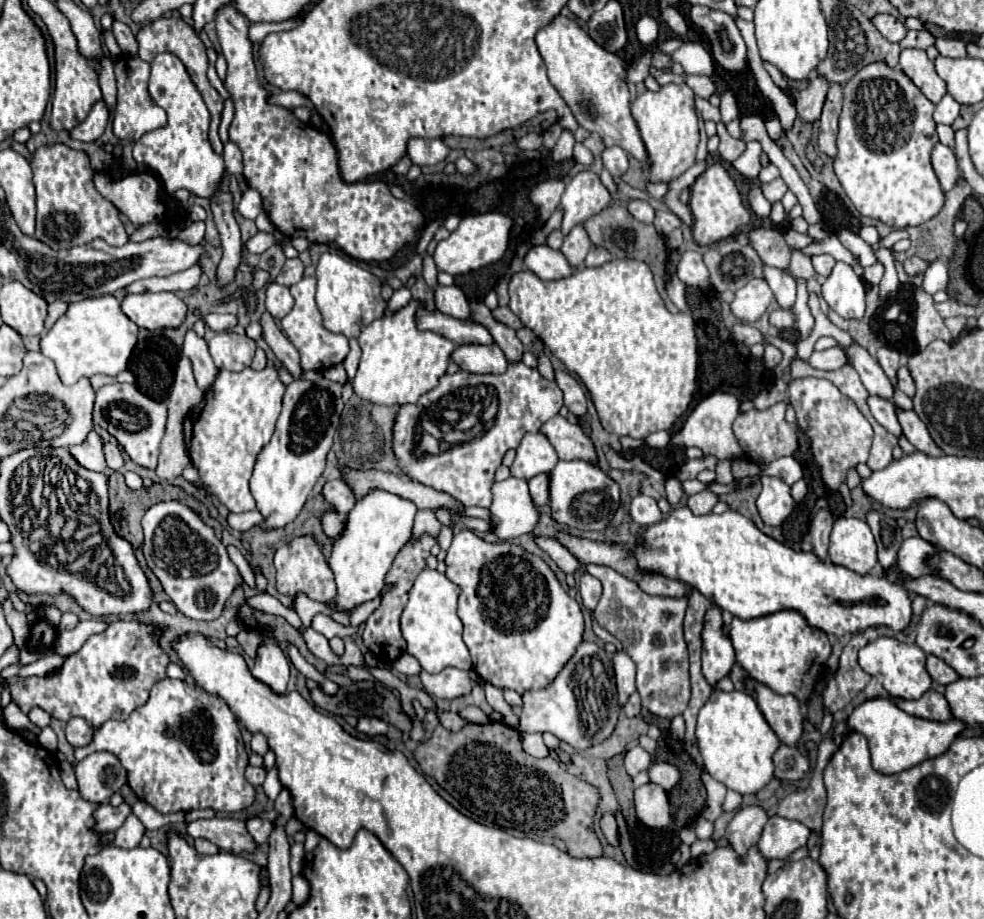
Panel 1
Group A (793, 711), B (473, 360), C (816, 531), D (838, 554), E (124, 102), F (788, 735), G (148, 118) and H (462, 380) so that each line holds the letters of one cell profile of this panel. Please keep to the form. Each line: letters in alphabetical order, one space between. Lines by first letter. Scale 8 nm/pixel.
A F
B
C
D
E G
H

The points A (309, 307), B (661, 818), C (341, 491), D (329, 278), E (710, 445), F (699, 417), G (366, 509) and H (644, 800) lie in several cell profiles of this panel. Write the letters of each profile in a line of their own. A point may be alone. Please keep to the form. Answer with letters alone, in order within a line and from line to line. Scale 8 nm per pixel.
A
B H
C
D
E F
G

